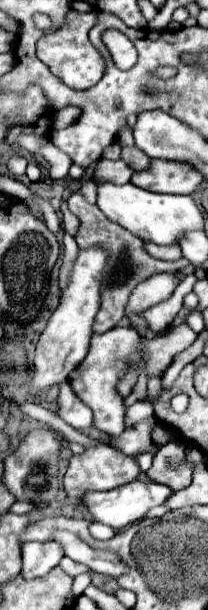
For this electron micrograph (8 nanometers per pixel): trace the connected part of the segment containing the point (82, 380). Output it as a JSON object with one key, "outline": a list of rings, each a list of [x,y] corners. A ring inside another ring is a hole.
{"outline":[[[112,328],[104,334],[94,334],[92,336],[92,342],[90,342],[90,350],[86,354],[86,358],[82,360],[82,364],[68,376],[68,382],[70,382],[70,388],[72,392],[92,410],[94,414],[94,428],[98,428],[100,432],[106,432],[110,436],[118,436],[122,430],[124,430],[124,400],[122,396],[118,394],[116,386],[122,378],[122,374],[128,370],[128,366],[136,368],[138,362],[140,362],[140,334],[134,330],[134,328]],[[120,344],[128,344],[128,360],[130,364],[126,362],[126,356],[124,356],[124,350]]]}

